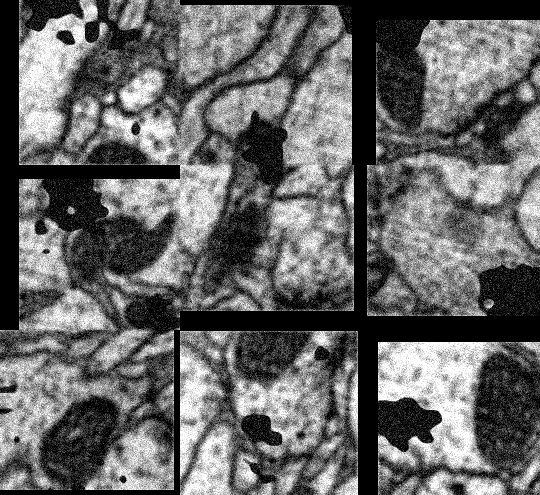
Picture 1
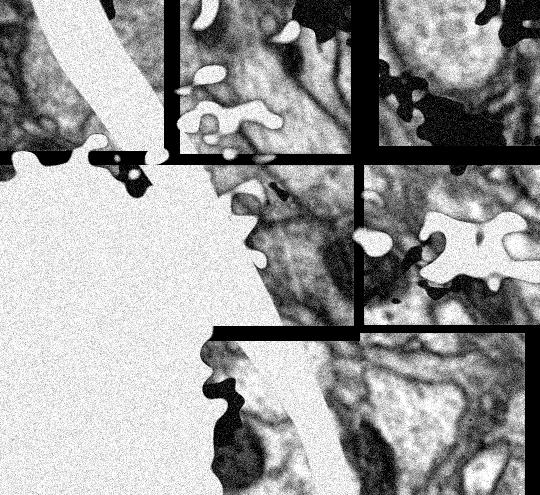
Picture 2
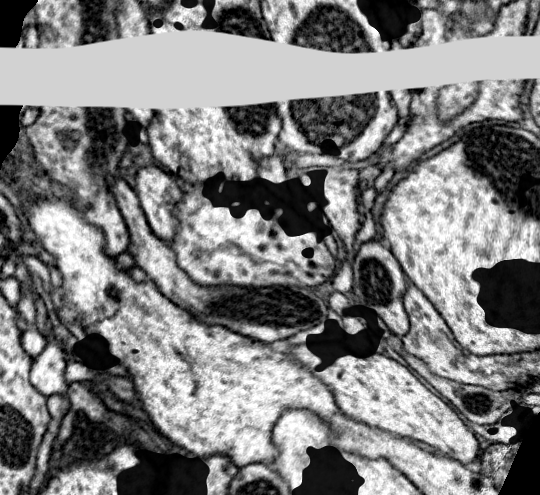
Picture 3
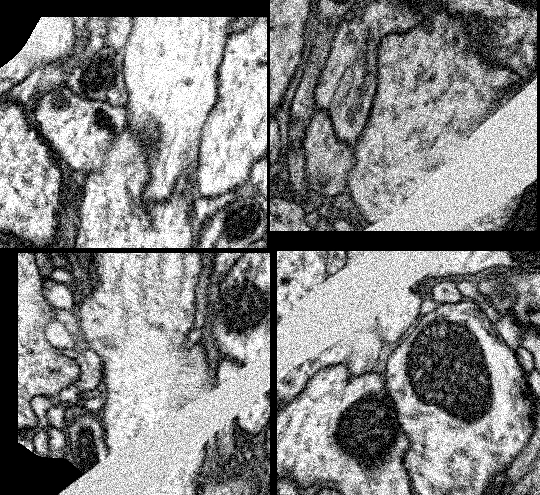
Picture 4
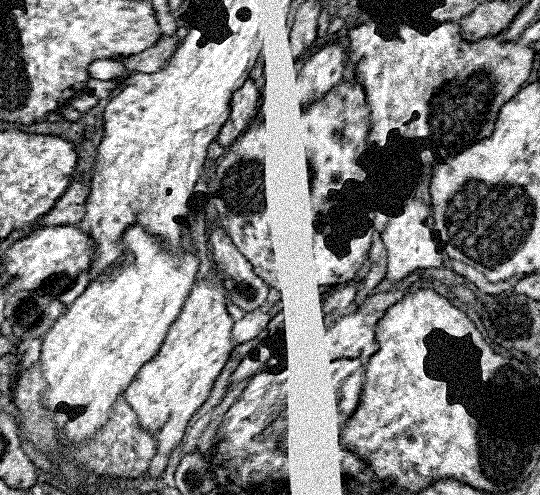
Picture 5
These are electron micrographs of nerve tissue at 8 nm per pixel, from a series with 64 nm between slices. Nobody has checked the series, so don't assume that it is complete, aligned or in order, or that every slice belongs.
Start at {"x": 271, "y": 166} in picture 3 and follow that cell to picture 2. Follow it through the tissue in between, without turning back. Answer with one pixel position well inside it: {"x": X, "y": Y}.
{"x": 359, "y": 386}

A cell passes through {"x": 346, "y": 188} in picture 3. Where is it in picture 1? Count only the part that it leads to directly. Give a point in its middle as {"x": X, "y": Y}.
{"x": 37, "y": 245}

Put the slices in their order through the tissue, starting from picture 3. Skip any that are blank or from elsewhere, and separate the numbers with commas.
3, 4, 5, 1, 2

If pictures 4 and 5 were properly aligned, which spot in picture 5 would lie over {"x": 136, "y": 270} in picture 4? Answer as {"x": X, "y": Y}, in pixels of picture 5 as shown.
{"x": 136, "y": 169}

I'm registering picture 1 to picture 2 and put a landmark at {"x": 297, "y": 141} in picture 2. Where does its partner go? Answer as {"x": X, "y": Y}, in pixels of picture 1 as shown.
{"x": 337, "y": 105}

